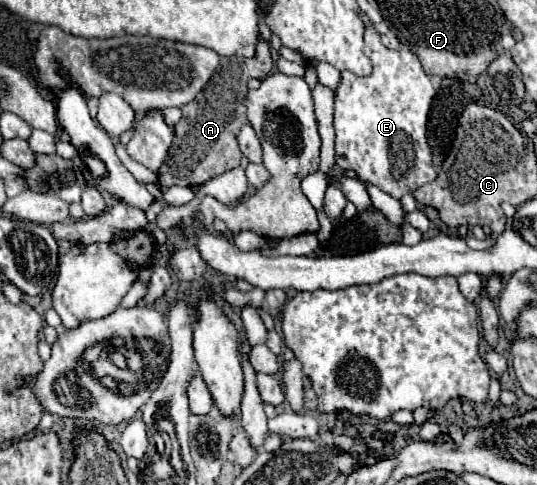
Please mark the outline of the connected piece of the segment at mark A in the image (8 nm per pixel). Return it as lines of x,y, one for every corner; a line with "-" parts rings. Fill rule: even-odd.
258,38
254,58
230,56
230,58
222,58
220,64
222,66
218,66
214,76
210,78
216,82
208,82
190,104
182,106
182,118
174,126
176,128
174,144
170,148
168,160
158,170
158,182
160,182
162,192
166,192
174,184
178,184
178,186
204,184
206,180
240,166
242,152
238,148
236,136
238,136
240,128
244,124
248,124
246,82
248,82
248,78
262,80
272,70
270,44
264,38

